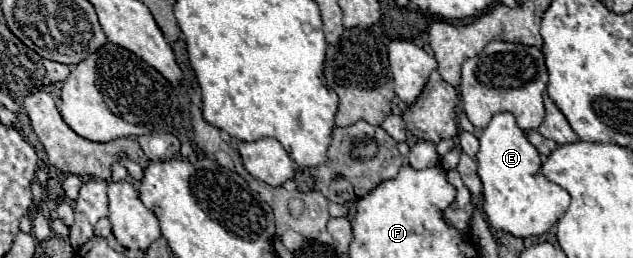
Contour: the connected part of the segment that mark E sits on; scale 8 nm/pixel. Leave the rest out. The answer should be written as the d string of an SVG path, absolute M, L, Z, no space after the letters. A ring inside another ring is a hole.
M510 112L496 114L480 132L478 176L484 184L484 214L494 230L510 232L518 238L548 232L570 206L570 194L540 174L542 160L538 150L528 142L526 132L518 128Z

